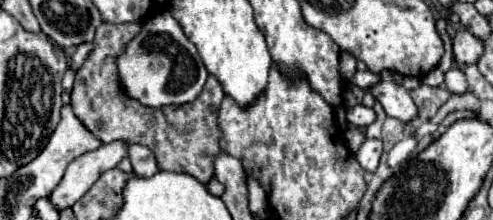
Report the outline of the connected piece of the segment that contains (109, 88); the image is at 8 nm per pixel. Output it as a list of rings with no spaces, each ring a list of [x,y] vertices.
[[[102,23],[96,29],[94,49],[86,57],[82,69],[76,73],[72,89],[72,109],[74,115],[92,131],[104,145],[112,141],[140,143],[148,147],[160,169],[178,171],[196,177],[200,183],[208,183],[214,175],[214,157],[220,153],[220,131],[218,131],[218,109],[224,99],[220,83],[210,75],[204,85],[202,95],[194,103],[170,105],[166,107],[166,117],[162,109],[144,107],[138,101],[124,95],[122,87],[116,81],[116,55],[120,55],[130,39],[140,33],[138,23]]]

